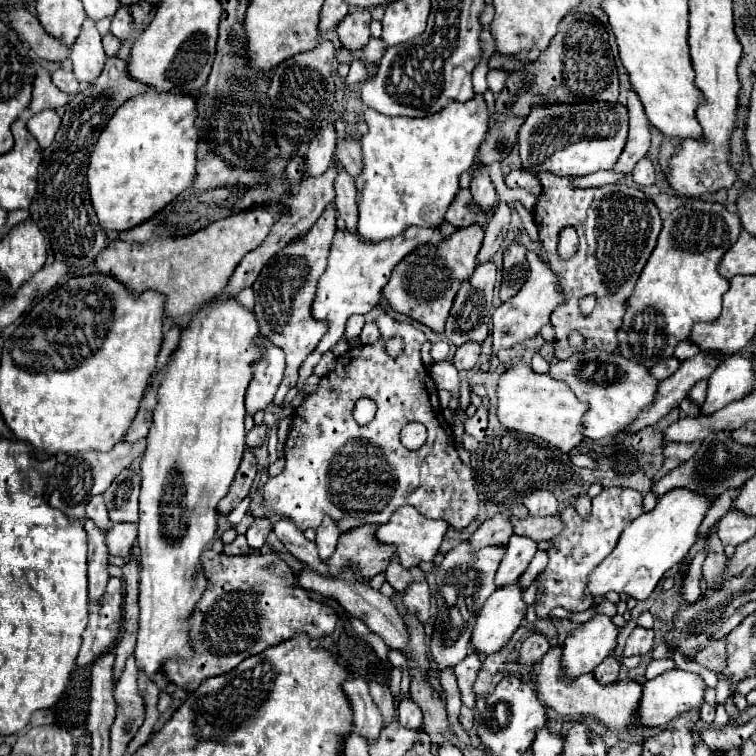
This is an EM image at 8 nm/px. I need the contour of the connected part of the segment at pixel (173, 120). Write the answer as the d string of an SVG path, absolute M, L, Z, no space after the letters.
M142 92L124 102L102 130L88 166L90 200L104 230L128 230L170 204L196 180L198 106L190 94Z

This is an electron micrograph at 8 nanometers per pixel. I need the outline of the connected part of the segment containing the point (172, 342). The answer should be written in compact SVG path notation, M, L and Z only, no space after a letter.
M172 324L170 326L170 330L164 334L164 346L162 346L162 350L160 350L160 356L158 356L158 366L156 366L156 370L154 370L154 374L168 362L168 356L170 356L170 352L174 350L174 346L176 346L176 342L180 340L180 332L182 332L182 328L178 326L178 324Z

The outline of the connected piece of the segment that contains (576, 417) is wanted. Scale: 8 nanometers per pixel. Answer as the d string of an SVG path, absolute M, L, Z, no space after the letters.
M516 364L500 376L498 382L498 418L502 426L526 434L544 438L552 446L568 452L578 446L584 436L582 416L588 412L588 406L576 398L566 382L554 380L548 374L536 374L528 364Z

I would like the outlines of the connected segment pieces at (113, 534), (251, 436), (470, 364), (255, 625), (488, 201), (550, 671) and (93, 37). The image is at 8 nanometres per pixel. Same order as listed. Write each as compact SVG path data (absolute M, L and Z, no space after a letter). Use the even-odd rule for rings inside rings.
M114 522L106 532L106 548L112 556L128 556L136 540L136 526L126 522Z
M260 424L260 426L254 426L248 434L246 434L246 446L248 448L256 448L256 446L262 446L266 442L266 426Z
M464 342L462 346L456 348L456 354L454 354L454 366L458 370L470 370L478 364L480 360L480 352L482 352L482 344L480 342Z
M210 548L202 554L202 562L208 588L202 602L198 602L198 610L194 610L196 656L190 662L166 662L164 666L168 680L180 688L196 690L206 678L224 674L236 668L244 658L260 654L268 646L290 640L300 632L310 634L310 638L334 632L338 620L334 608L312 602L306 590L294 584L294 572L280 556L232 556ZM268 564L274 564L272 572L264 570Z
M474 166L472 170L476 172L474 178L472 178L472 184L470 184L470 192L472 192L472 198L474 198L474 204L488 216L494 208L494 194L496 194L496 188L490 180L490 176L480 170L482 166Z
M554 646L548 650L548 654L542 658L542 662L538 662L538 666L534 666L532 670L532 678L530 686L534 688L534 692L538 694L538 700L556 710L556 714L560 716L590 716L600 720L610 732L630 732L632 736L642 736L642 740L654 736L658 732L656 726L644 726L638 724L638 708L640 708L640 700L642 700L642 684L636 680L618 680L612 684L600 684L594 674L582 674L580 678L568 680L564 678L562 672L562 648Z
M86 18L82 24L82 32L72 44L70 60L74 64L74 76L80 82L92 82L102 74L106 64L106 52L102 48L102 38L96 30L96 24Z

